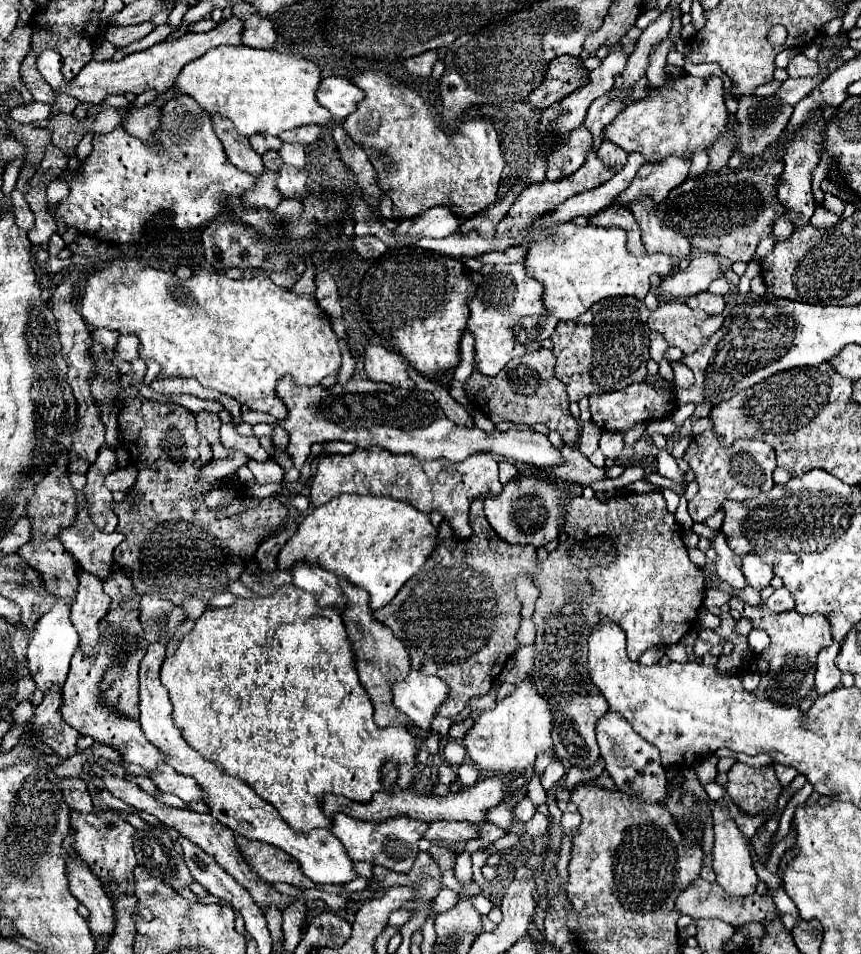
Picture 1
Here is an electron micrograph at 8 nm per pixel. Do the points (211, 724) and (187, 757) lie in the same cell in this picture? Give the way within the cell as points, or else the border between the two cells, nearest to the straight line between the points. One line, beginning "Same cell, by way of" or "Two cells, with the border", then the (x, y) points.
Two cells, with the border (168, 691), (173, 705), (172, 719), (182, 732), (186, 743), (198, 751), (202, 757), (219, 765), (226, 775), (240, 778)

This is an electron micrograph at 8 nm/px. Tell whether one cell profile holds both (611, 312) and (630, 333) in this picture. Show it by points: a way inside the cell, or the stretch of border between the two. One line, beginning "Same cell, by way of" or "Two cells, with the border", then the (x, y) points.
Same cell, by way of (619, 326)

